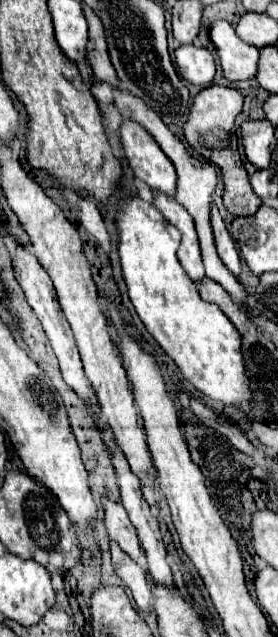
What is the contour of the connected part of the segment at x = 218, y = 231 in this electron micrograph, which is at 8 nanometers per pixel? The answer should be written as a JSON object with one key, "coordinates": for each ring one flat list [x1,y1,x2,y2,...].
{"coordinates":[[211,206,211,226,213,226,213,234,215,234,215,246,217,246,217,254,223,260,223,264,229,268,229,272,233,272,235,276,241,274,241,258,239,252,235,248,235,242,229,234,229,230,225,228,225,222,217,210,217,206]]}

